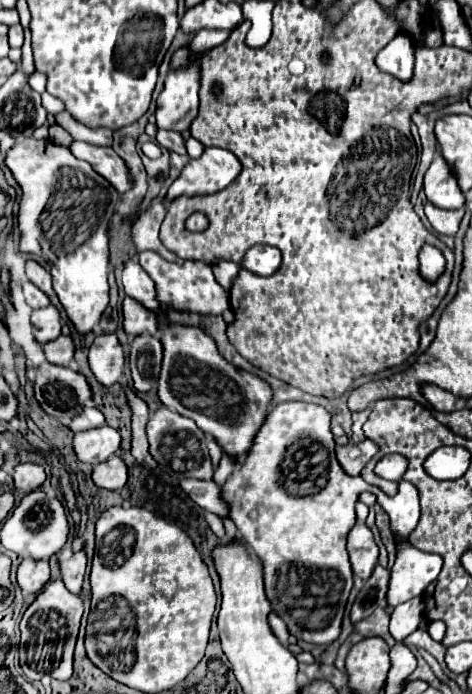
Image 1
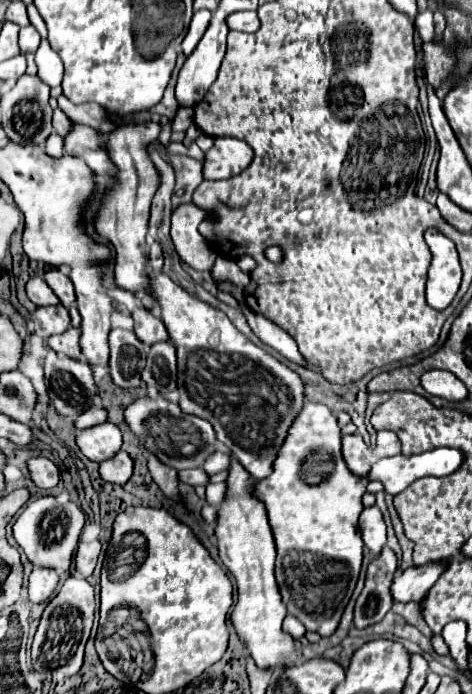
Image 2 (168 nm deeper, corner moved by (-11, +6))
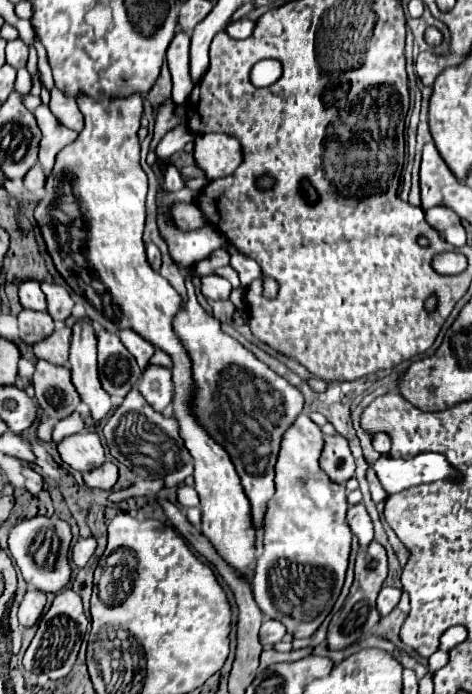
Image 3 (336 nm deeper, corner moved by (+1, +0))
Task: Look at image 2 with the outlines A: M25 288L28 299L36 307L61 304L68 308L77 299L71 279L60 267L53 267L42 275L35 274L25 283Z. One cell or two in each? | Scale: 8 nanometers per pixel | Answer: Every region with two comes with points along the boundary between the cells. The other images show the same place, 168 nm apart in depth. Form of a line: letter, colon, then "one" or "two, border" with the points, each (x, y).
A: two, border (42, 275), (43, 280), (61, 303)

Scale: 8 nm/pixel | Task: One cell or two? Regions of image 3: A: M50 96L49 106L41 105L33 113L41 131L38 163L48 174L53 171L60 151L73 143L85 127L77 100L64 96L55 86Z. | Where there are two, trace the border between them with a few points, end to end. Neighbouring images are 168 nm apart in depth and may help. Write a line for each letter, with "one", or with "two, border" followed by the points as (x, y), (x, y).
A: two, border (49, 106), (53, 116), (62, 125), (74, 130), (78, 134)

